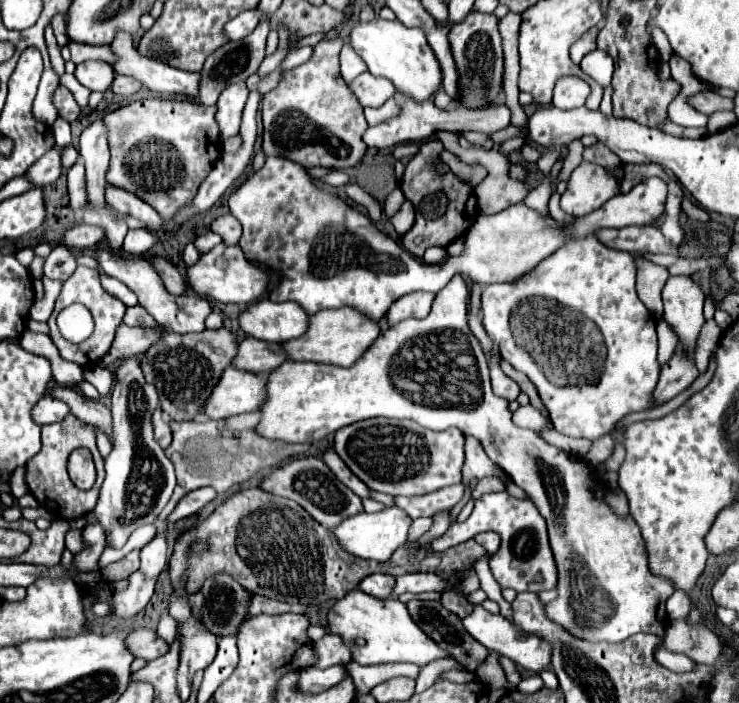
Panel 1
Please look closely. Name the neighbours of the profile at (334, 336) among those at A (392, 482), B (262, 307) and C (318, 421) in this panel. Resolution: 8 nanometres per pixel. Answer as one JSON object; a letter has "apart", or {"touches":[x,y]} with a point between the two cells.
{"A":"apart","B":{"touches":[302,334]},"C":{"touches":[336,364]}}

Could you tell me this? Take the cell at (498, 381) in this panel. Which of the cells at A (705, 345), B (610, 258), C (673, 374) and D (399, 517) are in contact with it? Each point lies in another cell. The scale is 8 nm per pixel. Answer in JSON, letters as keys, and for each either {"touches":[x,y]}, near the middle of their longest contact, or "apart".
{"A":"apart","B":{"touches":[498,352]},"C":"apart","D":"apart"}

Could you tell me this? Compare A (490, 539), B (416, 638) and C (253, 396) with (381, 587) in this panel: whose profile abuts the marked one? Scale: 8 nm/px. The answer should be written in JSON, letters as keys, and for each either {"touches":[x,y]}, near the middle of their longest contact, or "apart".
{"A":"apart","B":{"touches":[372,595]},"C":"apart"}

